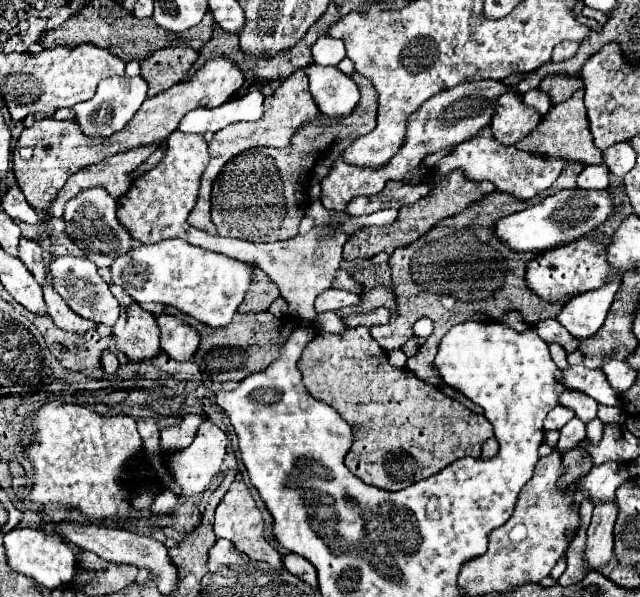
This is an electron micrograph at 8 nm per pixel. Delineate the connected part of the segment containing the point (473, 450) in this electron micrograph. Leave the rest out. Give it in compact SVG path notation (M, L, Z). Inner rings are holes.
M367 327L345 329L341 333L319 333L305 347L299 369L307 391L315 399L335 407L337 413L351 425L355 441L345 457L345 463L367 485L385 491L399 491L439 473L443 467L461 457L479 457L483 441L493 435L491 423L483 415L475 415L459 401L451 401L435 385L421 381L409 369L389 365L387 353L373 341Z

